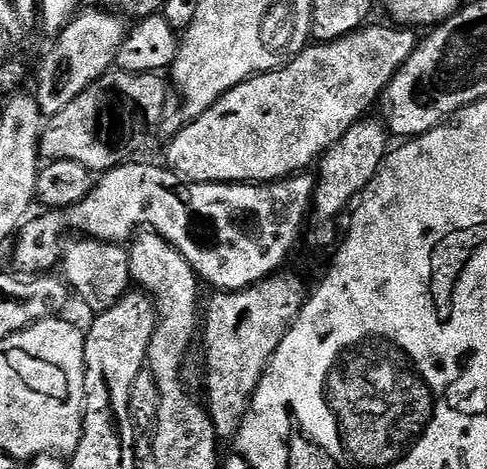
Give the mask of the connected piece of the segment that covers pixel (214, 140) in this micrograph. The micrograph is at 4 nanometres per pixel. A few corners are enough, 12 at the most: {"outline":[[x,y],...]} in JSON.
{"outline":[[414,28],[308,44],[170,138],[191,183],[302,174],[413,55]]}

